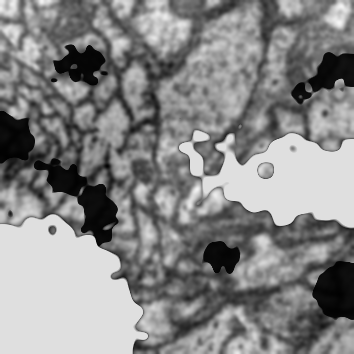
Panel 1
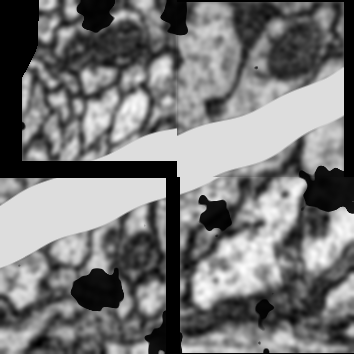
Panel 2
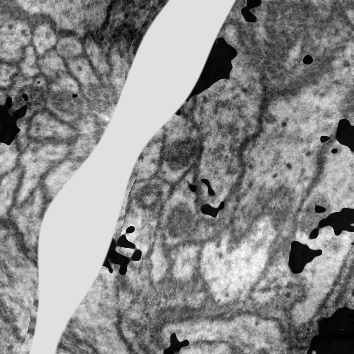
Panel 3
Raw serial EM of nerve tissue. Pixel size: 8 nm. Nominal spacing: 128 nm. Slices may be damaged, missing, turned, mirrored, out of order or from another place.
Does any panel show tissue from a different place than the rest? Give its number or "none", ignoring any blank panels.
none

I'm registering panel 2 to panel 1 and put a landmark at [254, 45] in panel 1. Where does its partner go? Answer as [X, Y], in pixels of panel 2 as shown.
[247, 33]

